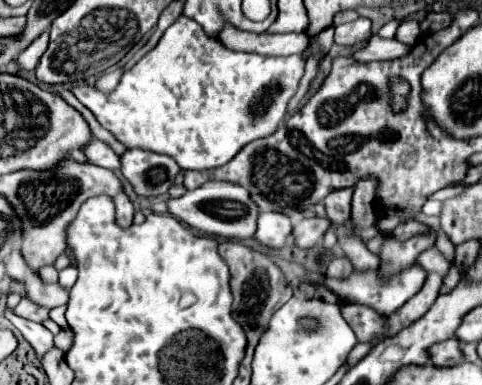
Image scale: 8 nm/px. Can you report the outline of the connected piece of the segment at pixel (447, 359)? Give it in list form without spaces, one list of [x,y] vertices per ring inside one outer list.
[[[452,338],[436,344],[436,348],[432,348],[430,360],[432,364],[438,364],[438,366],[452,366],[456,362],[462,362],[464,360],[462,342],[458,338]]]

